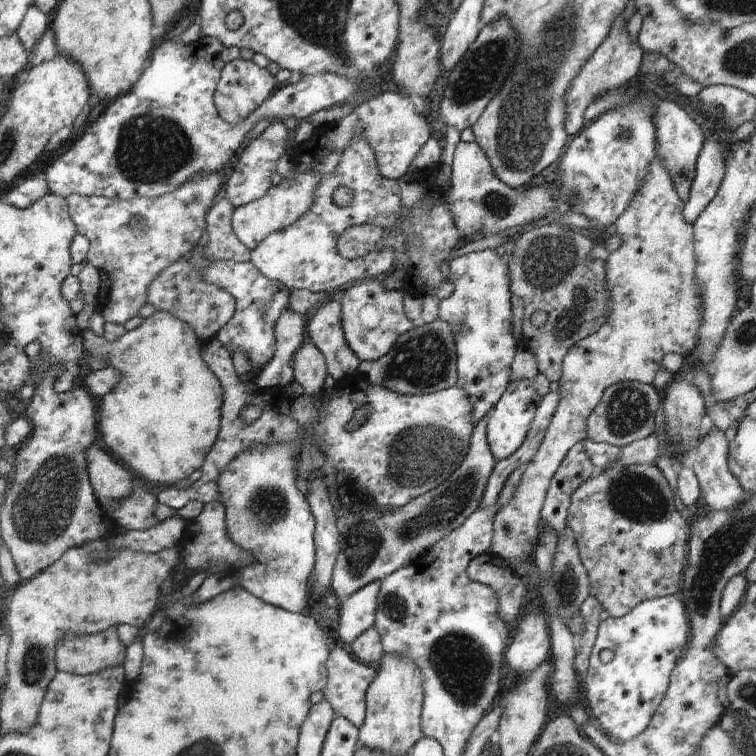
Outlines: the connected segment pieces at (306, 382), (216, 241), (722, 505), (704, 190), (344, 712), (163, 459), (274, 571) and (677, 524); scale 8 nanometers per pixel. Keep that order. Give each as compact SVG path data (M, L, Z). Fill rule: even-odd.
M305 341L292 358L293 380L303 388L302 395L319 397L325 388L328 367L324 355L314 344Z
M224 197L208 211L206 246L202 248L206 260L251 262L250 251L236 238L231 225L234 209L230 200Z
M711 423L706 427L709 429L701 436L694 455L691 457L689 467L694 471L702 496L712 510L734 510L748 500L748 493L738 484L738 480L730 474L727 461L729 442L724 435L725 431Z
M714 134L711 137L704 141L704 146L696 161L690 198L687 198L682 212L688 224L694 224L704 208L712 202L723 179L725 162L722 156L722 146Z
M339 642L335 645L330 651L325 664L328 682L322 693L326 700L330 702L336 716L342 716L352 722L354 726L359 727L362 726L365 719L366 691L372 680L374 680L377 669L375 665L360 662L347 647Z
M156 310L152 316L145 318L141 326L126 331L118 340L106 340L103 334L92 330L82 331L82 336L84 357L102 358L120 374L116 387L95 400L99 434L109 450L132 472L152 482L176 484L196 472L220 432L220 408L225 392L216 375L202 360L203 344L194 330L170 312Z
M254 444L254 448L248 448L244 452L240 452L232 462L228 462L228 466L224 468L224 472L220 474L218 478L218 492L220 492L220 503L224 505L225 519L226 519L226 532L228 532L228 540L232 540L234 544L238 544L242 550L250 552L252 554L252 563L244 568L238 568L235 570L235 574L238 575L238 587L244 588L260 600L266 602L266 604L271 604L278 606L278 608L283 608L284 610L290 611L291 613L300 613L306 605L308 604L308 598L310 596L310 577L311 572L315 564L315 542L314 542L314 528L315 520L314 515L310 512L310 506L308 506L308 501L304 494L298 490L296 487L297 469L296 469L296 458L299 457L299 451L296 448L292 448L290 444Z
M614 463L608 469L594 477L585 480L571 496L571 503L567 510L567 526L572 530L576 544L578 546L580 562L588 572L590 582L590 596L594 596L603 610L606 610L612 617L621 617L628 614L637 604L648 599L664 597L680 593L683 580L683 572L687 564L688 540L690 538L690 527L674 505L674 492L670 489L668 481L662 472L653 464L633 464L630 466L622 466L622 464Z

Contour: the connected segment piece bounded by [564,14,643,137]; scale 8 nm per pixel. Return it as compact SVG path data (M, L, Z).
M620 14L610 26L610 32L604 42L594 50L594 54L581 68L579 75L572 80L570 88L564 92L564 102L566 102L564 129L569 137L577 135L587 125L583 116L588 104L592 104L596 98L604 96L610 90L618 90L622 84L635 80L639 75L643 50L638 44L638 38L630 40L626 25L624 14Z

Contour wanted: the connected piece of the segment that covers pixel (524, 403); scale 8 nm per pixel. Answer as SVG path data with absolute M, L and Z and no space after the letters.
M516 380L516 382L508 383L500 400L489 410L488 424L486 425L488 444L497 461L510 458L522 446L542 399L543 395L536 392L533 380Z

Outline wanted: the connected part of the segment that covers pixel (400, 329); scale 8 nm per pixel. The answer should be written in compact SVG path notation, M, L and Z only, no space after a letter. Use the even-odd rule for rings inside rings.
M374 279L357 282L355 286L335 294L342 306L341 322L346 342L361 361L380 360L390 352L390 348L402 334L414 330L419 325L406 316L403 309L403 295L403 291L388 290Z

